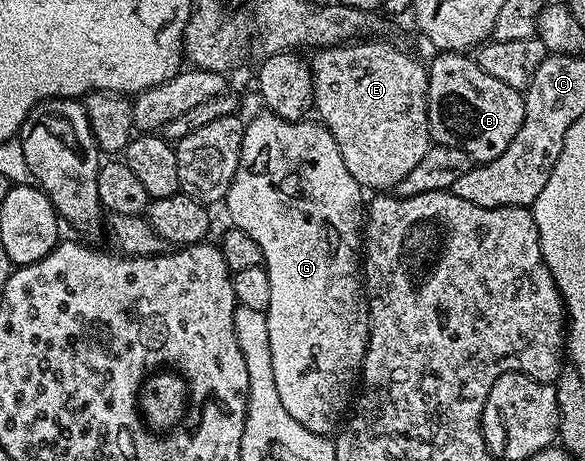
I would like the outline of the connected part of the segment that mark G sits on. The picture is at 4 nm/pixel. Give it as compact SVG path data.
M262 111L259 117L248 121L246 133L242 136L242 154L238 167L234 182L226 192L224 208L230 212L229 224L233 228L244 231L244 235L252 235L252 239L260 243L268 283L272 283L272 303L268 303L265 314L268 319L268 347L272 347L272 379L276 379L276 391L280 394L280 403L284 403L284 411L288 411L288 415L292 415L292 419L296 419L296 423L300 423L308 431L323 435L333 434L339 428L347 412L348 402L355 392L362 360L366 354L366 344L370 338L370 312L364 296L364 281L360 276L360 246L364 241L363 186L358 185L356 179L352 179L352 175L348 175L348 167L344 167L340 147L336 147L336 139L332 139L325 125L314 119L286 121L269 111Z

